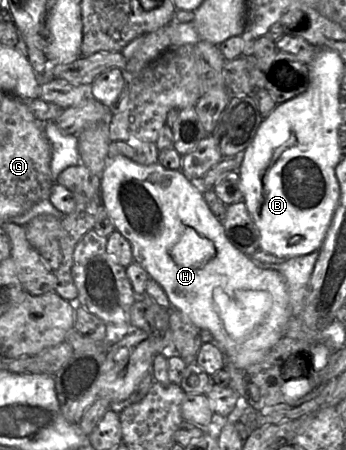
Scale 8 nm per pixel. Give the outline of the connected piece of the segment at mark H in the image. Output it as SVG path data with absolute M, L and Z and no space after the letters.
M118 155L108 160L100 180L101 204L107 209L115 229L129 241L132 248L133 260L141 265L147 271L150 278L154 279L164 289L170 301L171 308L187 315L200 329L207 329L211 332L213 342L220 347L225 355L225 364L227 361L238 369L245 369L261 360L285 335L287 324L291 318L289 295L282 275L276 270L260 268L254 264L249 256L232 245L225 234L222 222L209 209L203 193L180 169L167 169L159 162L151 165L141 165L125 156Z

